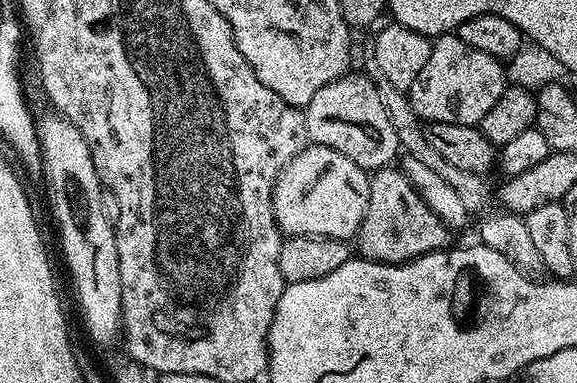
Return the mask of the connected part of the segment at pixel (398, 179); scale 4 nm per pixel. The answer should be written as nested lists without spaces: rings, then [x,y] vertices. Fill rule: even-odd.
[[[402,168],[374,170],[370,179],[369,207],[357,234],[359,249],[363,252],[360,254],[366,260],[380,261],[386,265],[402,265],[415,257],[448,248],[447,224],[423,202],[421,195],[403,174]]]

